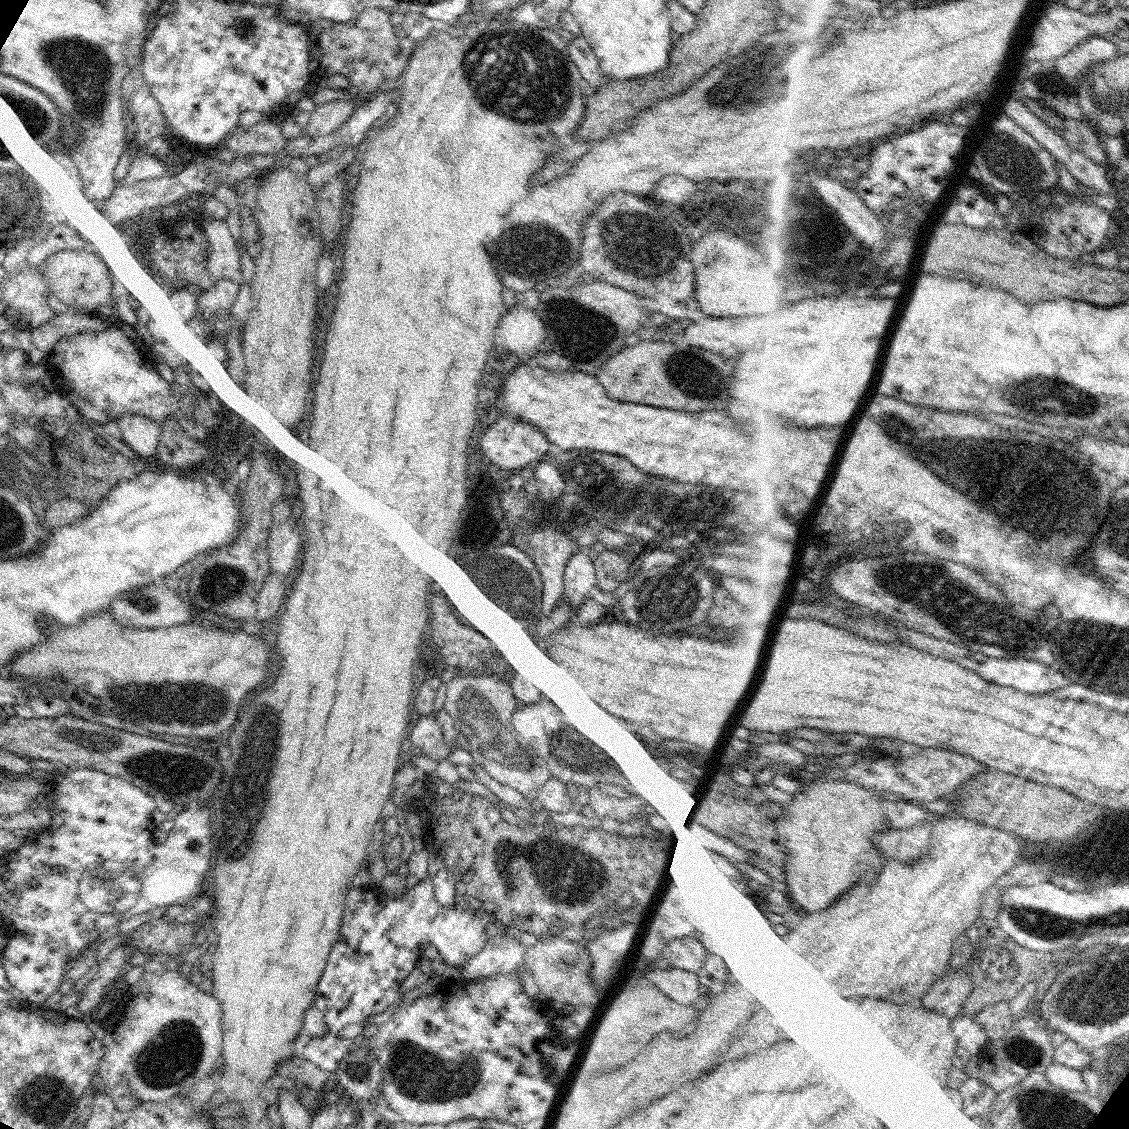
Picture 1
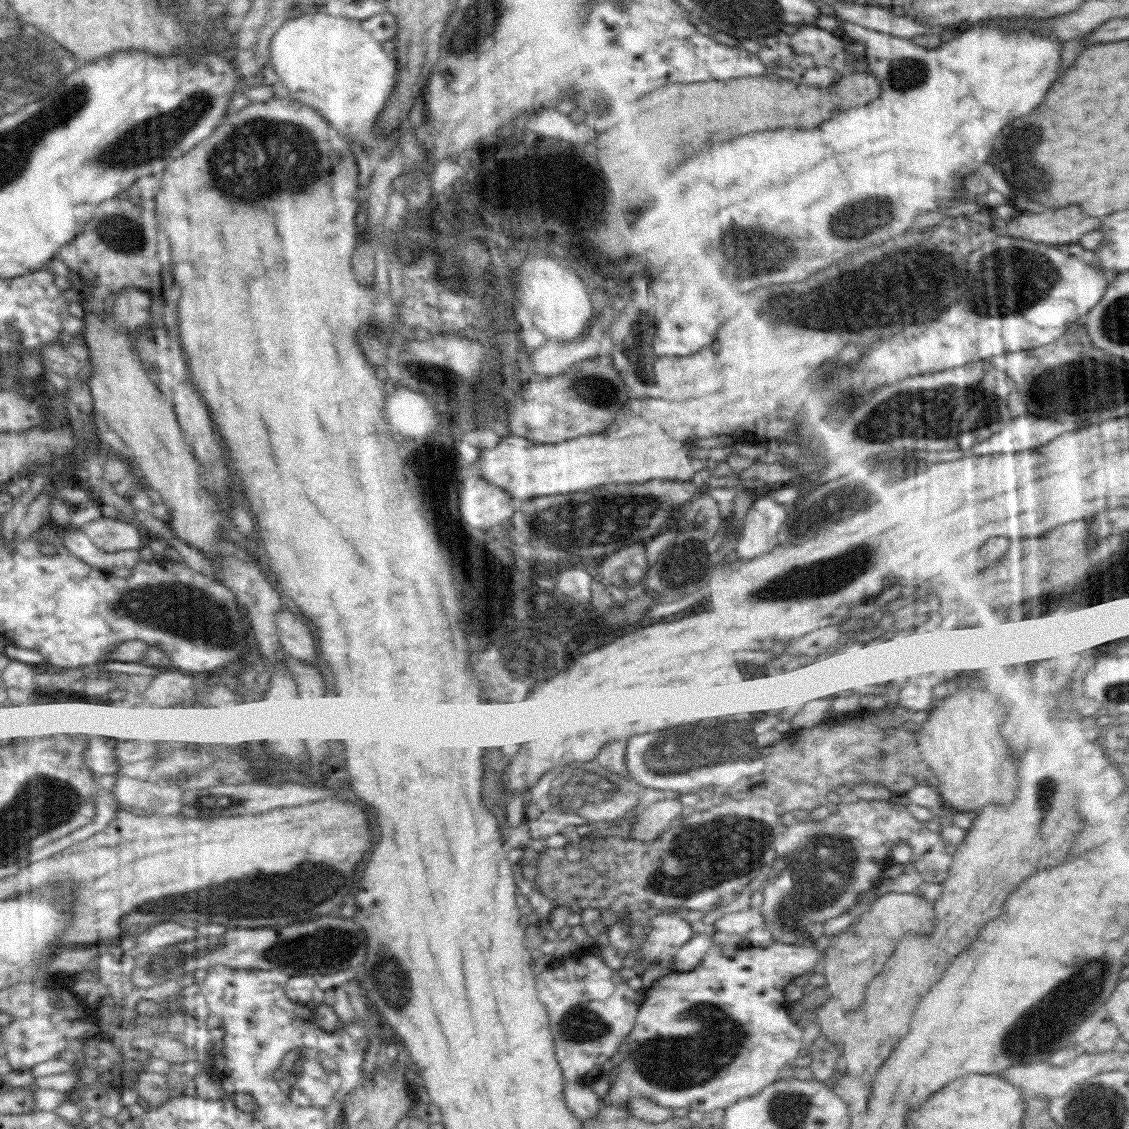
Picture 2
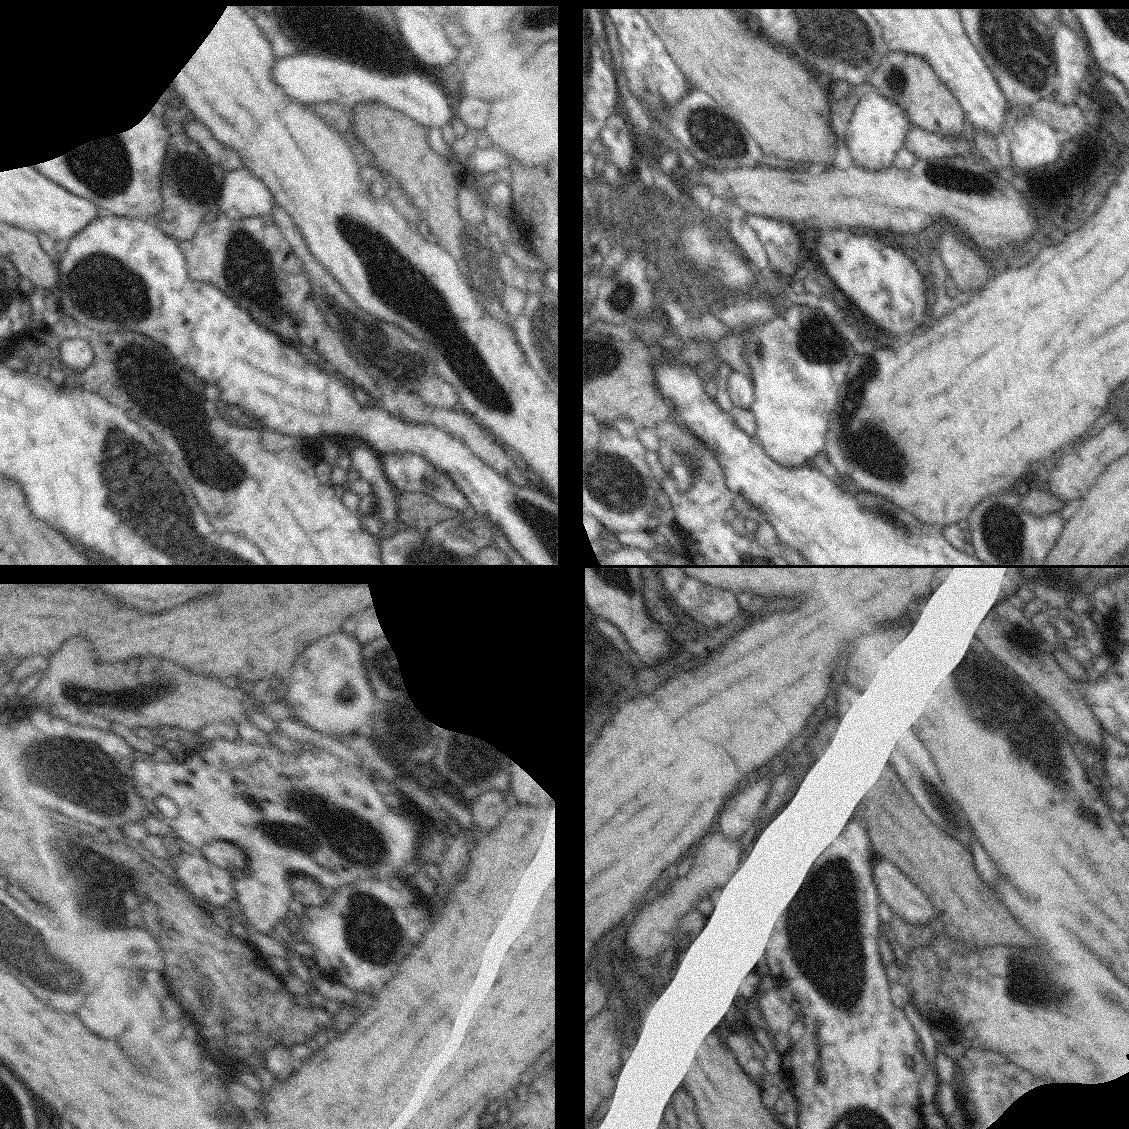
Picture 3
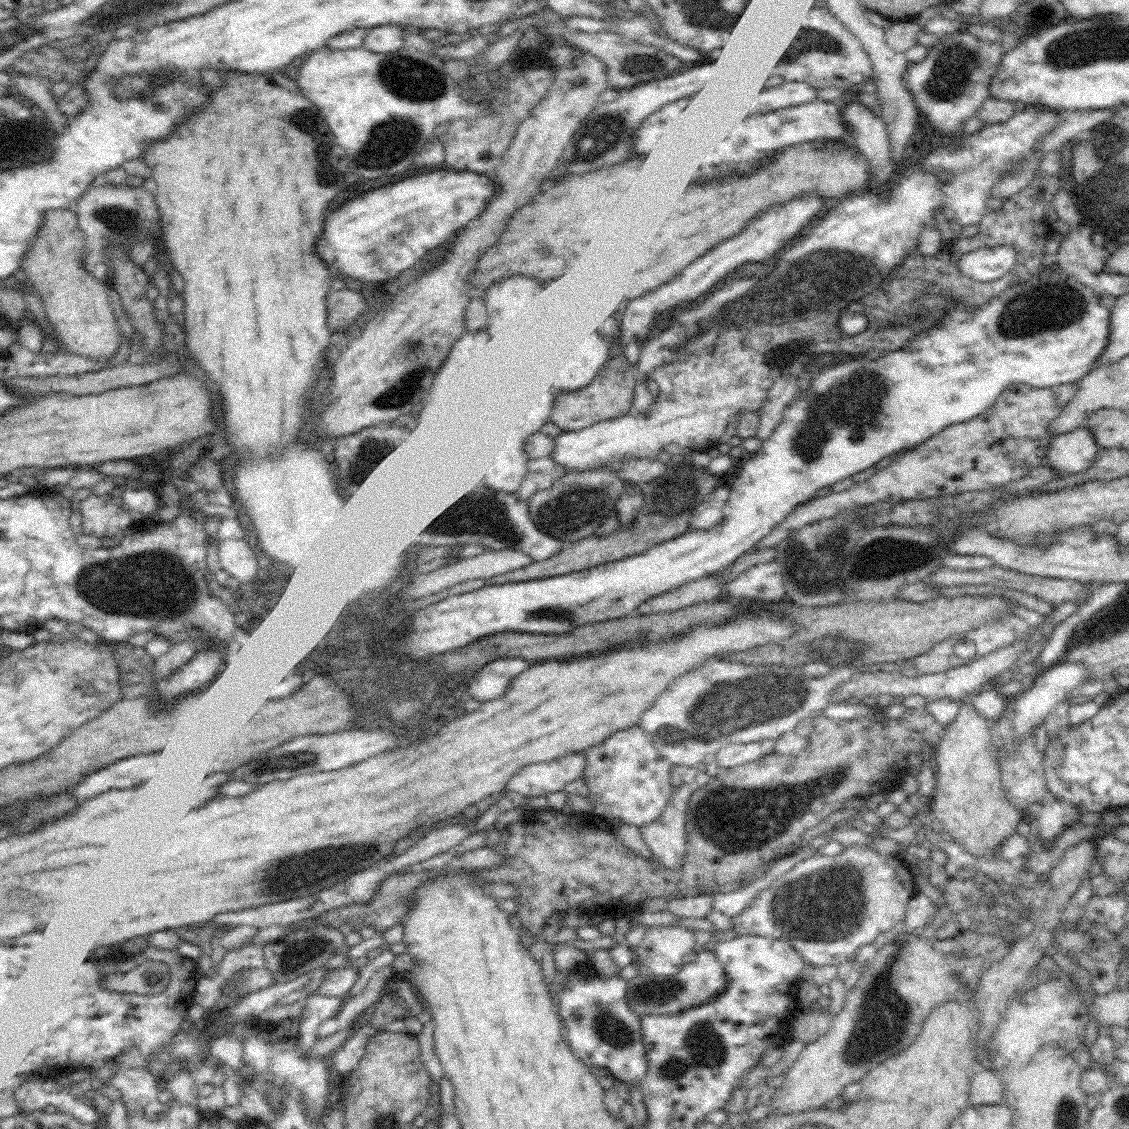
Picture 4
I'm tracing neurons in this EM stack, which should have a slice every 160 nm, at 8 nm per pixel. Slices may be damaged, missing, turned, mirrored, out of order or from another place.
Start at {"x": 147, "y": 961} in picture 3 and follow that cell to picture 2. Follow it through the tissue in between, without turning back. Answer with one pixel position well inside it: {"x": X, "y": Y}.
{"x": 655, "y": 821}

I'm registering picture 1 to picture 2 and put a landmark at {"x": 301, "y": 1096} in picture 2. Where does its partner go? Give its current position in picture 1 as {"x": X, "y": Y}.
{"x": 90, "y": 902}

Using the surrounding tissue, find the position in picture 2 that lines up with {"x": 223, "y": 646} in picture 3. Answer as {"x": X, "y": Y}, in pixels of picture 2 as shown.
{"x": 858, "y": 1055}

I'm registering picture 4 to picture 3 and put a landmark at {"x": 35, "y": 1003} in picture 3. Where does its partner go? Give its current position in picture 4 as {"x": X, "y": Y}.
{"x": 660, "y": 686}

